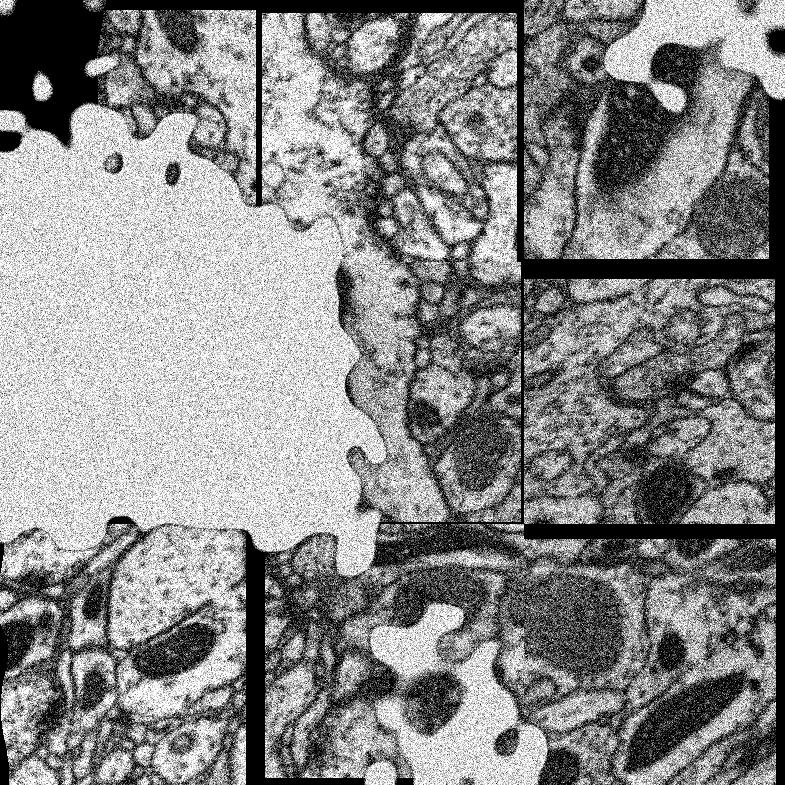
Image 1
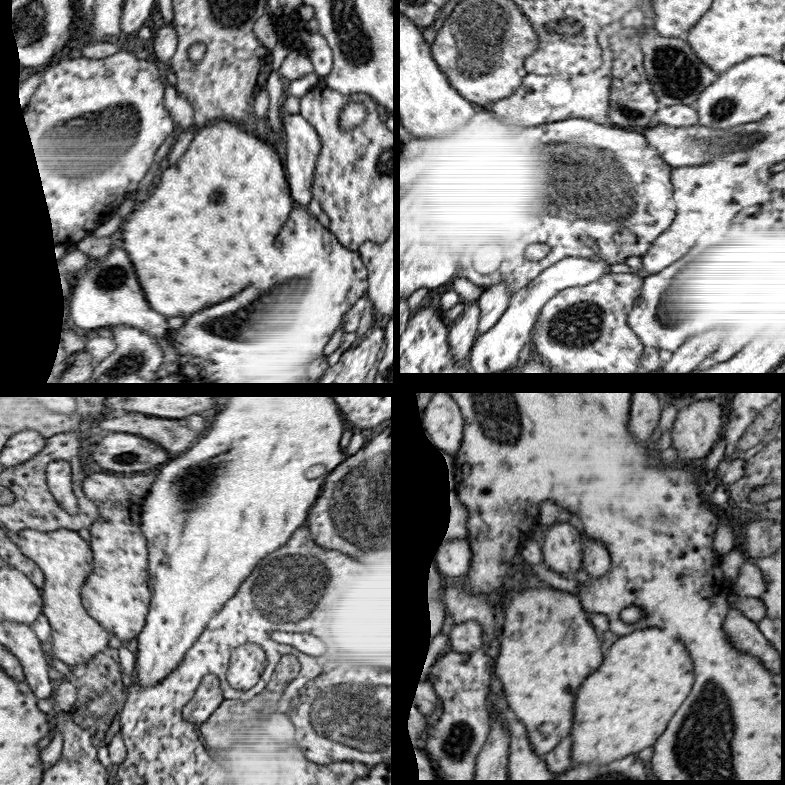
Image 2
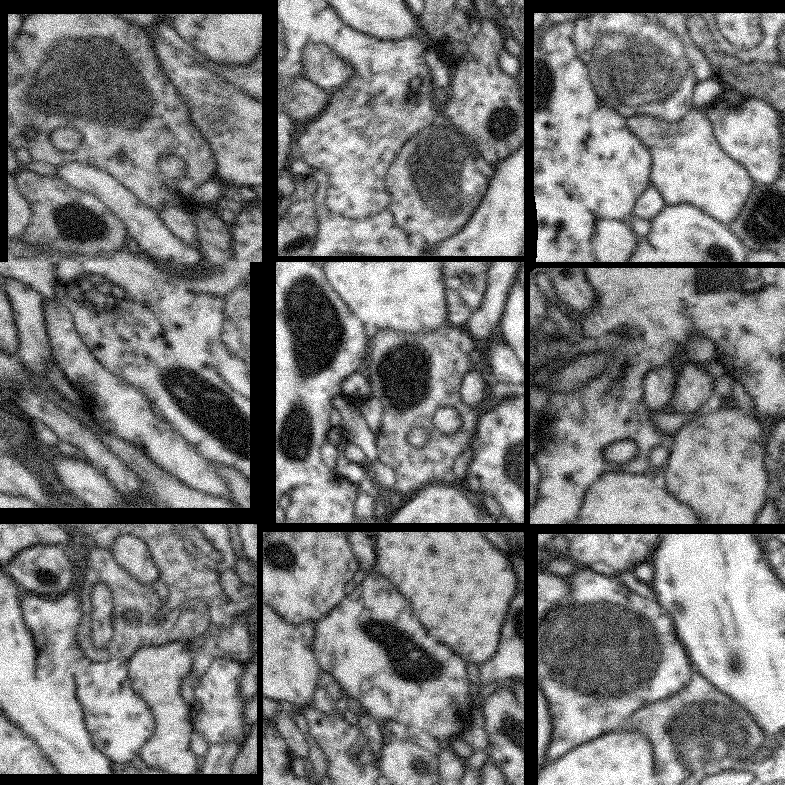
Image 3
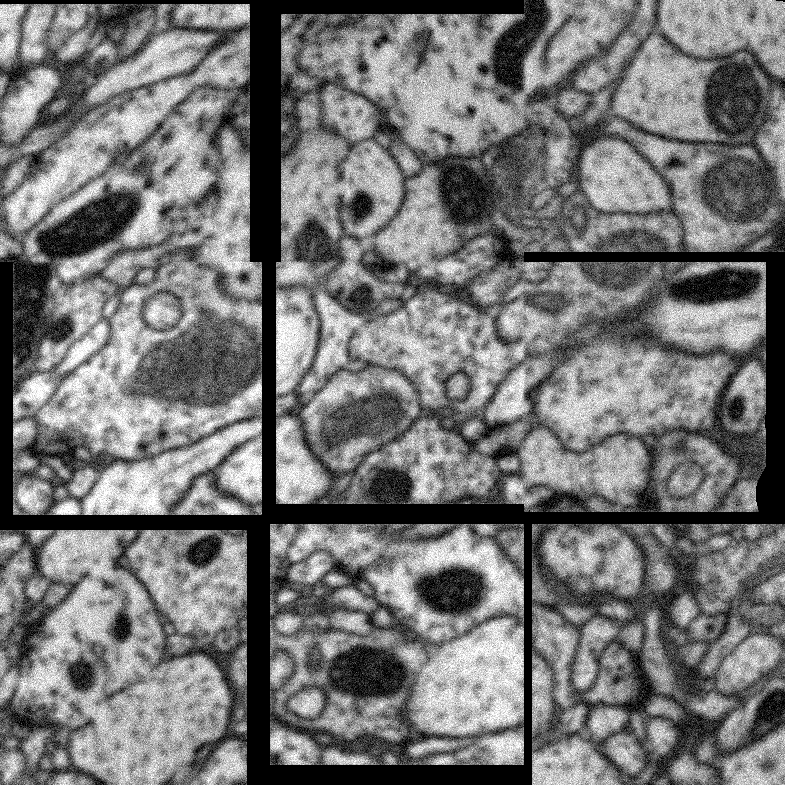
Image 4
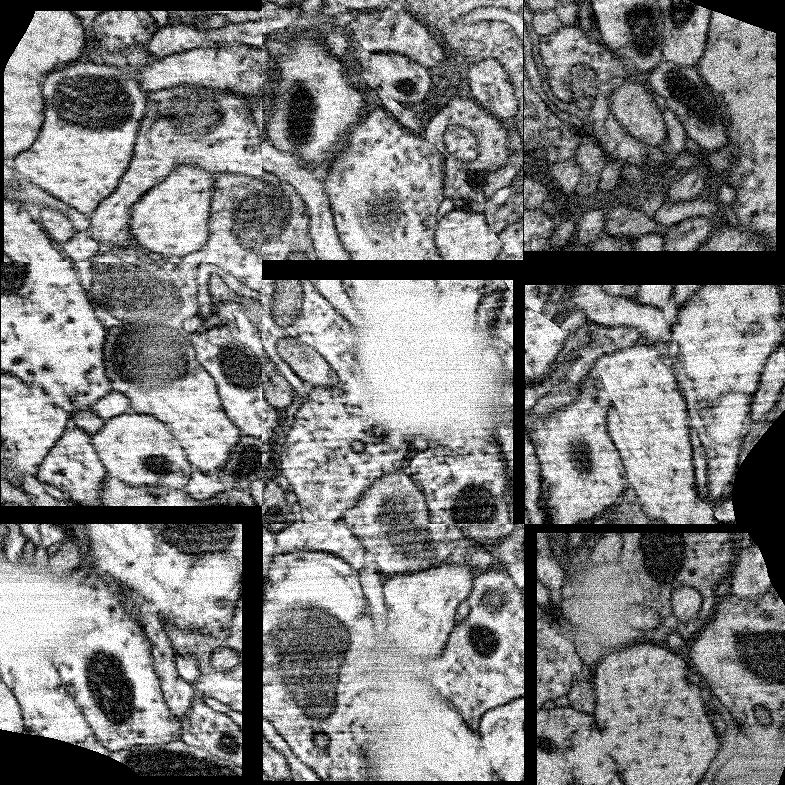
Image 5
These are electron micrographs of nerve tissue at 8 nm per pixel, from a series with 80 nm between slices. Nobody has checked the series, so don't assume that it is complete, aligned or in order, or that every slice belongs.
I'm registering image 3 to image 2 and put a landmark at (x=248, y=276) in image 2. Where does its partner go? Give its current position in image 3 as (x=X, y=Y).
(x=419, y=617)

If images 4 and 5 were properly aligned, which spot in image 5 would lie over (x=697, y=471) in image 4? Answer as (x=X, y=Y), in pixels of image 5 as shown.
(x=452, y=127)

